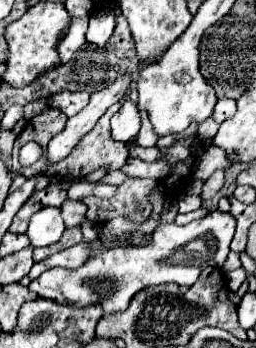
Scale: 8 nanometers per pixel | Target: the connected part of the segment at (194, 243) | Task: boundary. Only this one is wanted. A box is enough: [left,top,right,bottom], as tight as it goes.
[29,188,235,316]

